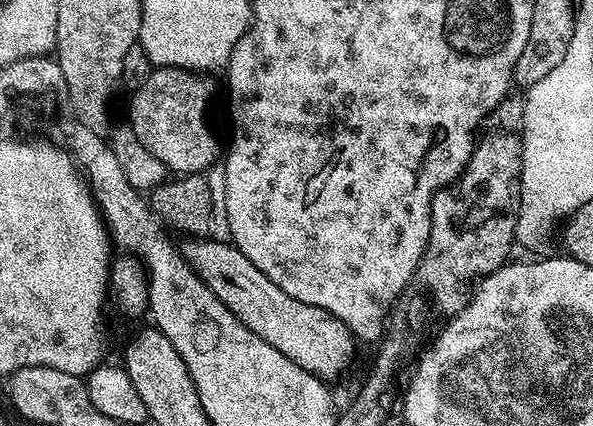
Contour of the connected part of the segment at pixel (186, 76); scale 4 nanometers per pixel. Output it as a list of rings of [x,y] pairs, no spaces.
[[[157,67],[143,87],[132,90],[127,124],[133,129],[139,143],[143,143],[143,147],[147,147],[147,151],[151,151],[151,155],[155,155],[155,159],[159,159],[170,174],[204,174],[218,164],[223,145],[217,142],[217,133],[209,126],[209,100],[213,97],[213,85],[209,79],[196,71]]]

